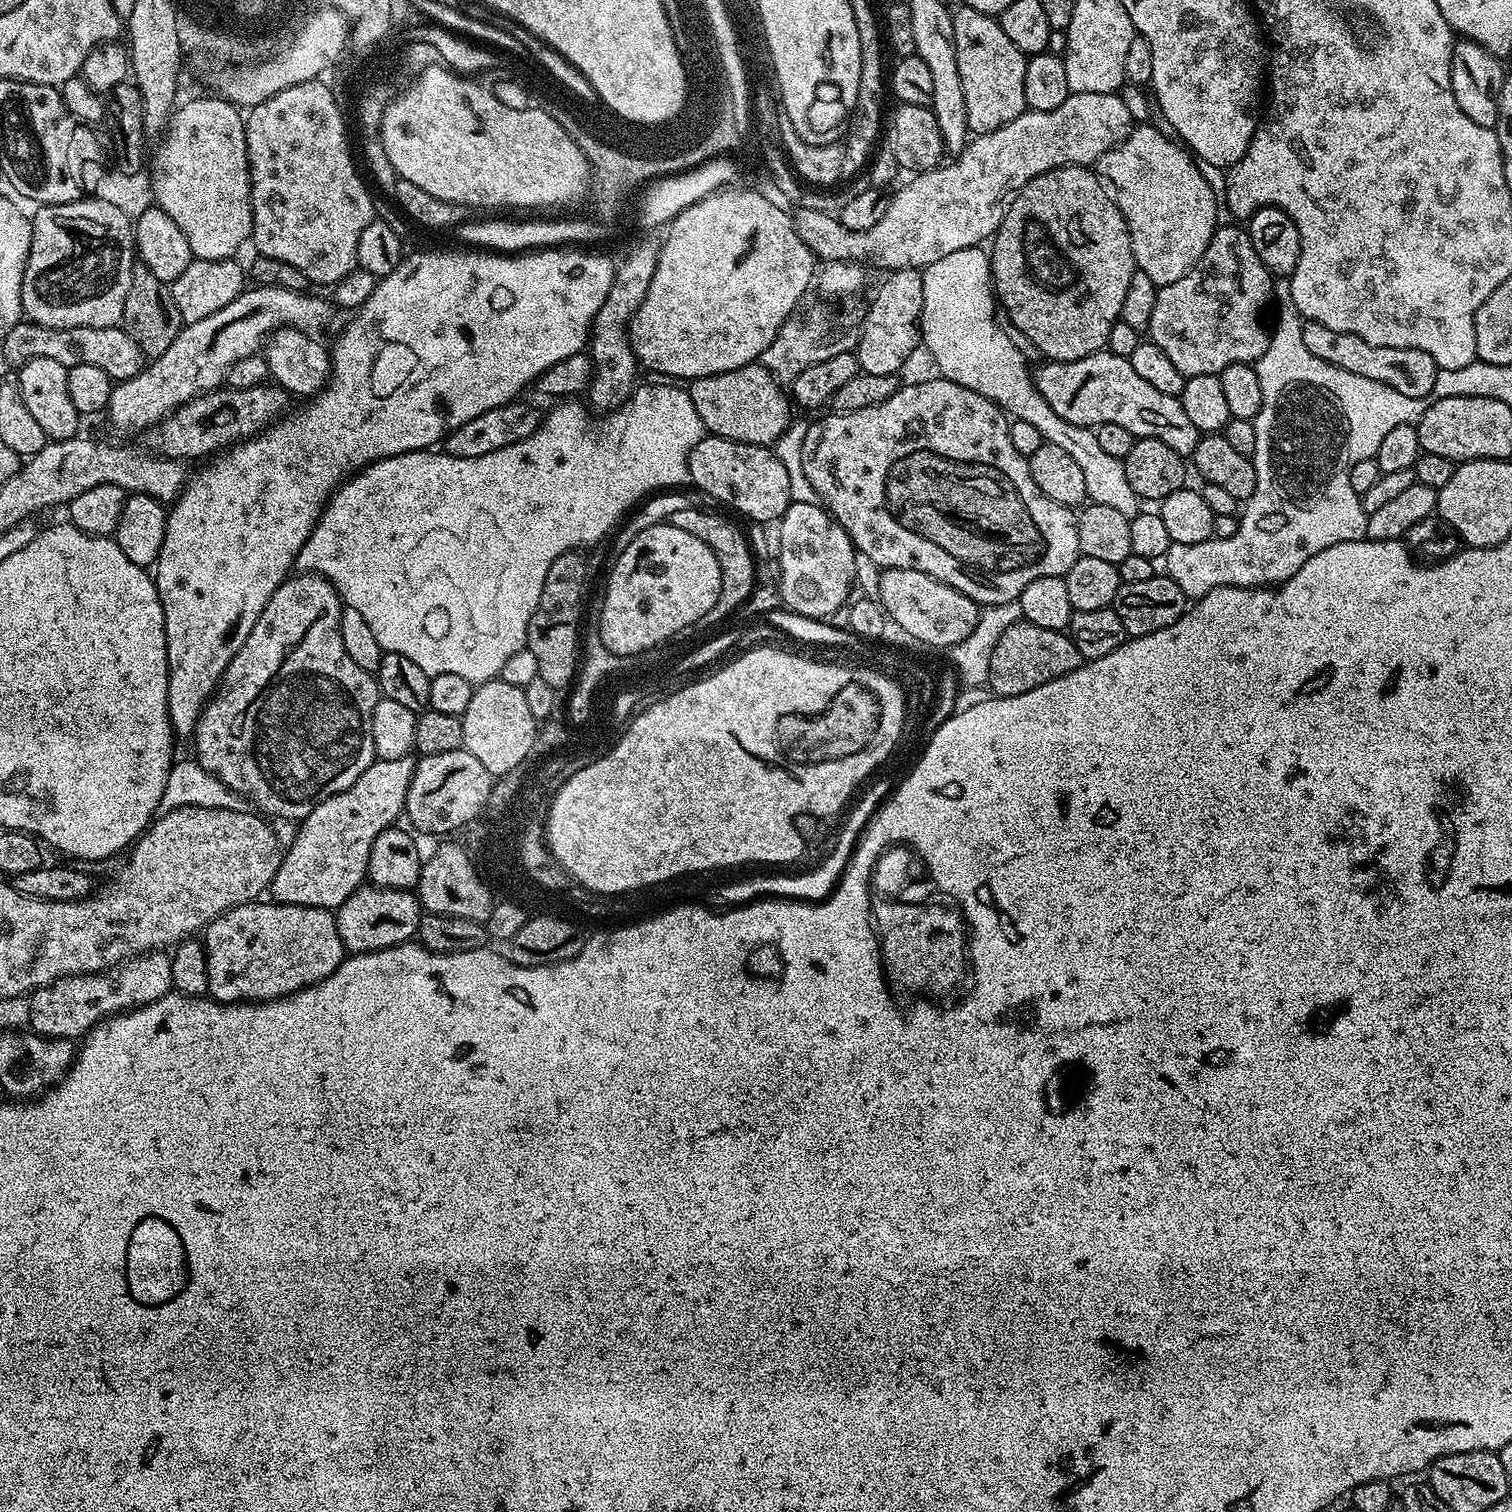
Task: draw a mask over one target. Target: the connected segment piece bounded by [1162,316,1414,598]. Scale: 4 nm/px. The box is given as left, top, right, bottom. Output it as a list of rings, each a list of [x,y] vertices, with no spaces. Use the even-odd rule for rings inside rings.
[[[1284,316],[1284,324],[1279,324],[1280,332],[1271,329],[1268,345],[1266,346],[1266,354],[1262,354],[1262,358],[1255,361],[1254,367],[1258,374],[1258,382],[1262,386],[1262,406],[1258,410],[1256,419],[1252,421],[1254,426],[1254,454],[1250,457],[1254,470],[1256,471],[1256,485],[1254,486],[1254,494],[1243,505],[1242,515],[1240,516],[1240,525],[1238,526],[1238,534],[1234,534],[1234,538],[1210,539],[1206,542],[1198,542],[1197,544],[1171,544],[1168,547],[1167,556],[1163,557],[1162,564],[1165,564],[1166,575],[1183,590],[1185,597],[1199,598],[1205,596],[1210,590],[1221,588],[1222,586],[1238,586],[1239,588],[1263,588],[1265,586],[1279,586],[1284,581],[1290,579],[1294,574],[1298,574],[1298,570],[1306,562],[1310,562],[1310,558],[1314,558],[1314,554],[1318,554],[1322,550],[1326,550],[1326,546],[1334,546],[1338,542],[1350,542],[1351,540],[1363,540],[1366,537],[1366,522],[1368,521],[1368,513],[1364,511],[1364,502],[1361,493],[1354,490],[1354,486],[1350,486],[1350,470],[1354,470],[1354,465],[1363,460],[1371,460],[1375,457],[1378,446],[1382,446],[1382,438],[1386,438],[1386,434],[1390,434],[1390,430],[1394,430],[1394,426],[1402,426],[1403,424],[1412,424],[1414,420],[1414,412],[1412,416],[1412,408],[1414,401],[1406,398],[1406,394],[1398,394],[1398,390],[1390,390],[1390,386],[1386,386],[1382,382],[1373,382],[1371,378],[1361,378],[1358,374],[1350,374],[1350,370],[1342,370],[1338,366],[1334,366],[1330,362],[1326,362],[1322,358],[1314,358],[1314,354],[1310,354],[1310,350],[1306,350],[1306,342],[1302,342],[1302,329],[1296,332],[1296,324],[1288,324],[1288,316]]]

